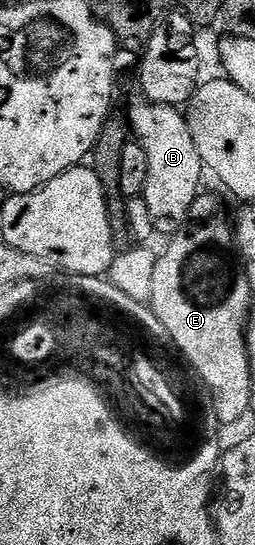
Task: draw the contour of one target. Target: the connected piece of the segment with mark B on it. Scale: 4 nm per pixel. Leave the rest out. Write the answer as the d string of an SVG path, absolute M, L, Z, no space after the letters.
M145 101L131 105L128 127L144 153L148 153L148 181L141 198L148 205L152 225L159 236L173 237L190 220L192 205L203 190L204 168L200 149L192 141L192 129L188 129L185 114L179 108Z

